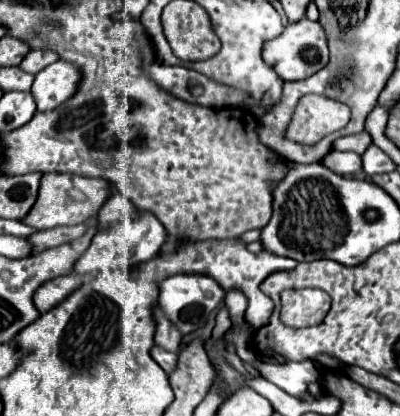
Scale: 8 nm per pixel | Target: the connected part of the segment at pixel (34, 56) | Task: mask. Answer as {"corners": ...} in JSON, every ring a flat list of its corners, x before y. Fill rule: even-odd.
{"corners":[[30,51,24,59,22,59,22,63,18,65,22,71,26,71,26,73,32,73,32,75,36,75,40,69,44,69,46,65,50,65,50,63,54,63,54,61,58,61,58,55,54,53,54,51]]}

